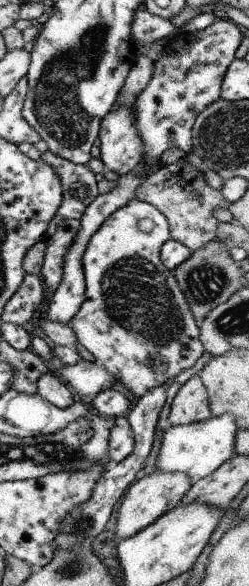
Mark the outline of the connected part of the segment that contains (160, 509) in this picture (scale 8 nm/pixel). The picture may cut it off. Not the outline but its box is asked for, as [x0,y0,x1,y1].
[115,472,193,540]

